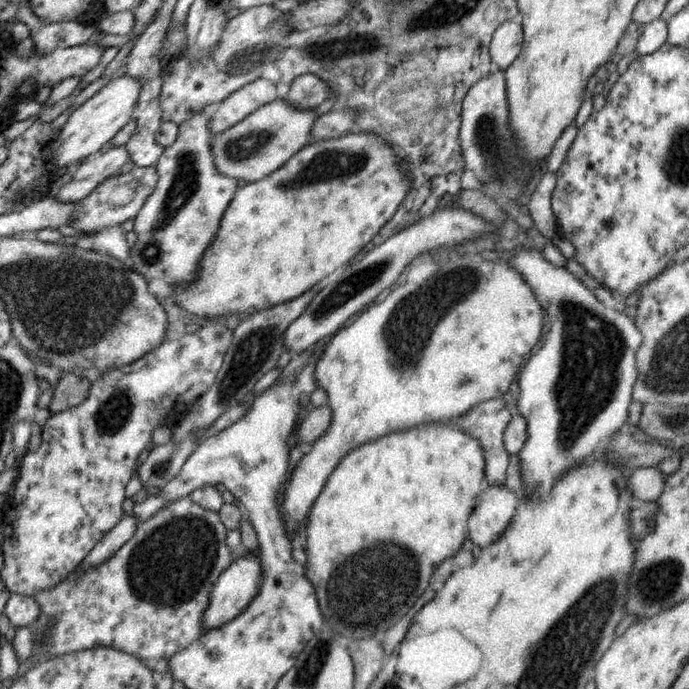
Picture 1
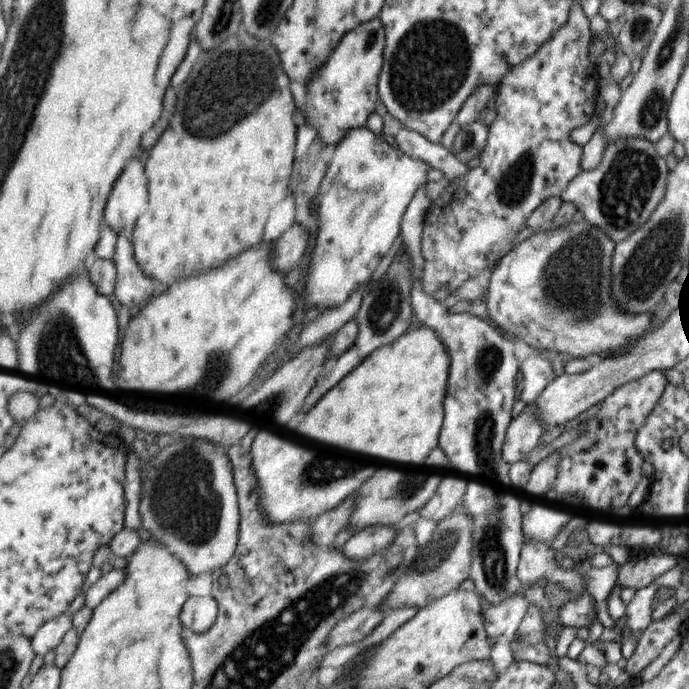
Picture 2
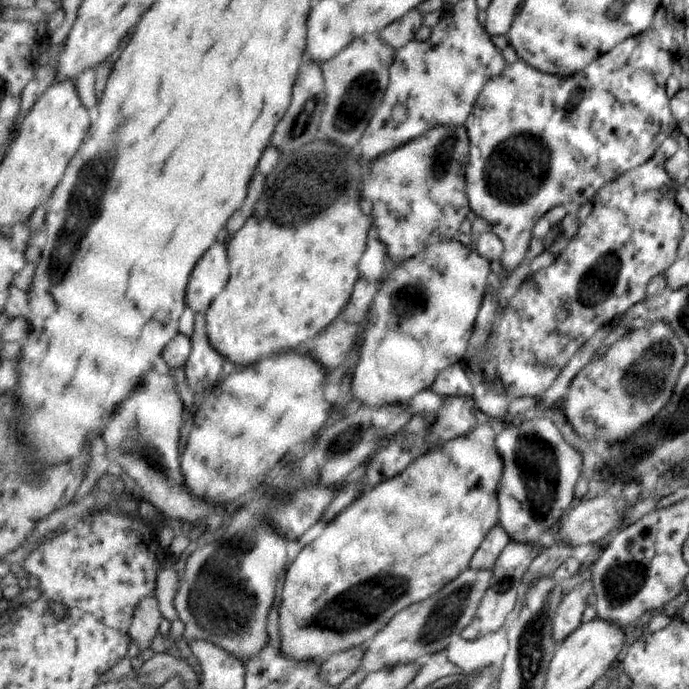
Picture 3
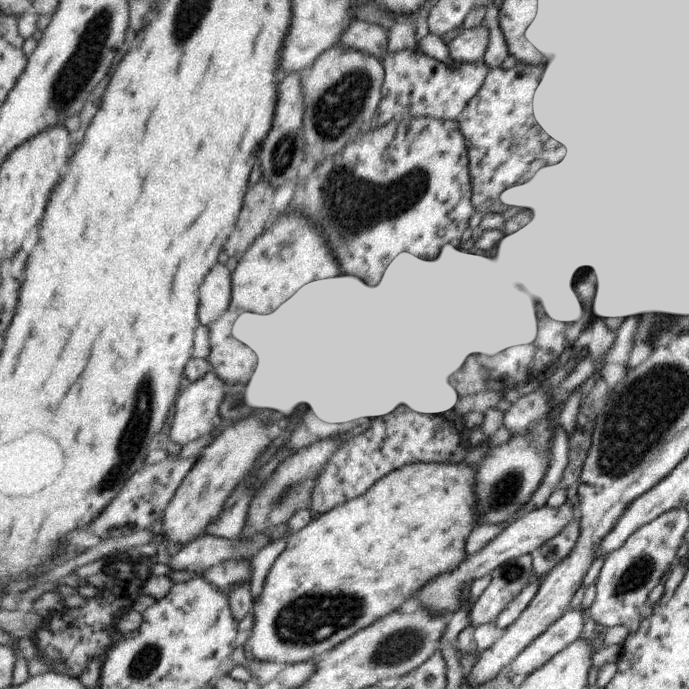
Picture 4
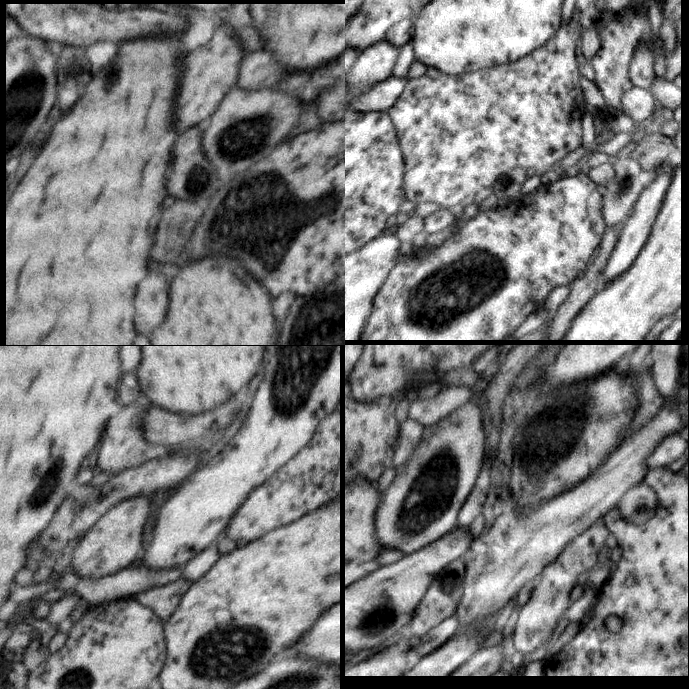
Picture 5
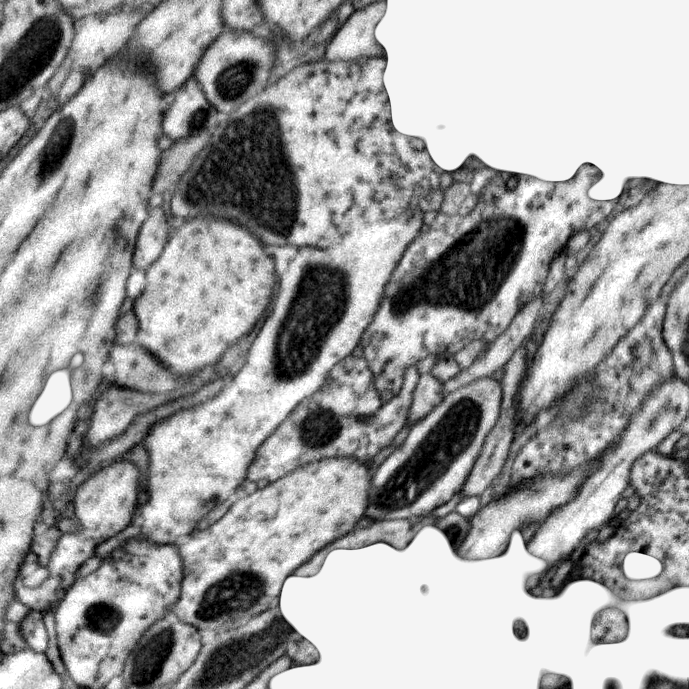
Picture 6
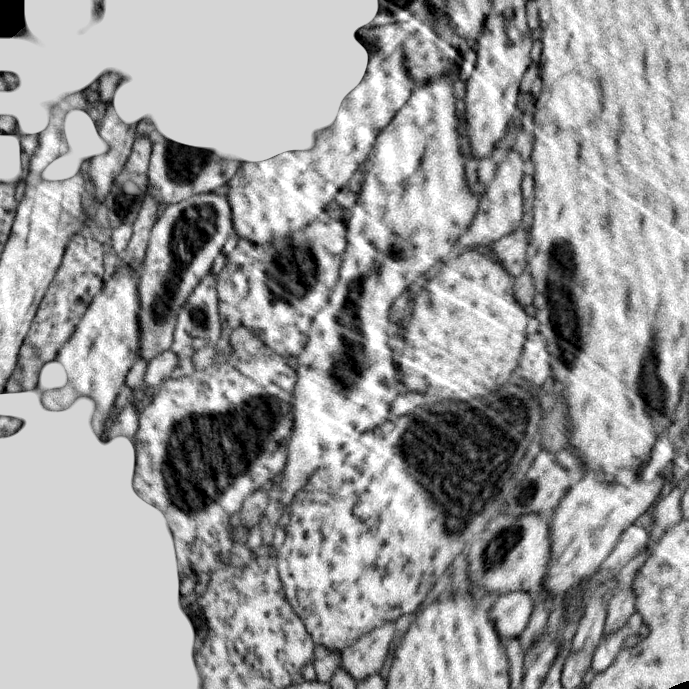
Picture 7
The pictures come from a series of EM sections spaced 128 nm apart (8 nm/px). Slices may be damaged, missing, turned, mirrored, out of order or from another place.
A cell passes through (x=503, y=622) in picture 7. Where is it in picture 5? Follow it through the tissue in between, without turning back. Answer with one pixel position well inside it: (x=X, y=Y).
(x=258, y=72)

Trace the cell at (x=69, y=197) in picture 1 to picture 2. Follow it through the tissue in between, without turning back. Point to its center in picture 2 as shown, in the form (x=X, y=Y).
(x=545, y=476)

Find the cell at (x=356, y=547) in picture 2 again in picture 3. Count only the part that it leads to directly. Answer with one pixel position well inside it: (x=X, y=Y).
(x=376, y=686)

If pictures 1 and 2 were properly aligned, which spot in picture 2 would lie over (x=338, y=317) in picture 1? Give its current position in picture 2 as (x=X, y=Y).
(x=309, y=346)

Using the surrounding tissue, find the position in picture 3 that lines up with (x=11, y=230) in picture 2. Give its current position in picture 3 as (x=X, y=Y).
(x=87, y=287)

